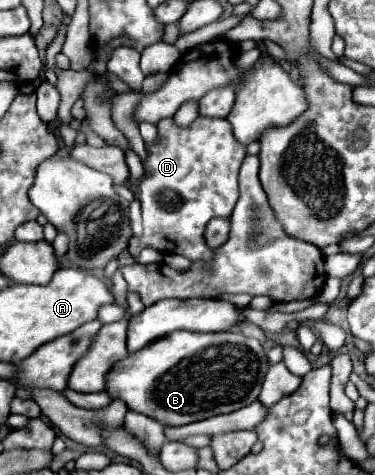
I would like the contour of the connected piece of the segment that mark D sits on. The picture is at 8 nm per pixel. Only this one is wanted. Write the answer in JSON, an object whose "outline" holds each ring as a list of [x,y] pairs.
{"outline":[[[198,116],[190,126],[180,128],[172,118],[160,120],[158,140],[146,144],[146,172],[140,178],[140,204],[144,234],[132,236],[128,250],[136,256],[136,244],[172,252],[196,260],[210,260],[212,250],[204,240],[206,224],[220,216],[228,218],[238,200],[238,168],[246,156],[246,146],[234,138],[228,120]]]}

